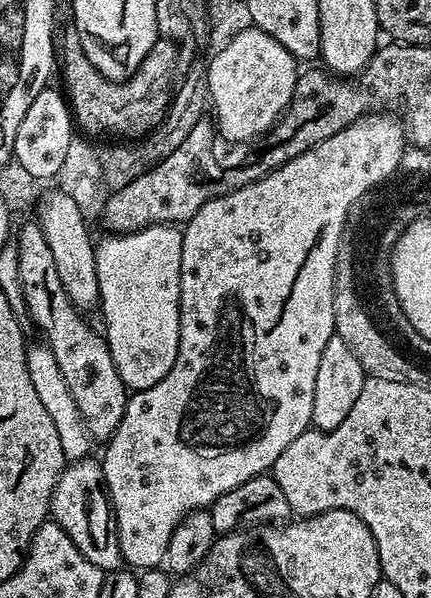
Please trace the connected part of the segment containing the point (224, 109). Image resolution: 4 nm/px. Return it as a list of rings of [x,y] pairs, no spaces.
[[[256,28],[239,31],[216,51],[203,77],[209,85],[208,101],[215,119],[215,130],[229,142],[249,142],[268,135],[281,113],[289,107],[299,77],[298,59],[279,40]]]

